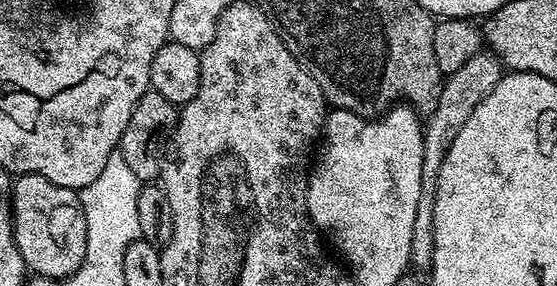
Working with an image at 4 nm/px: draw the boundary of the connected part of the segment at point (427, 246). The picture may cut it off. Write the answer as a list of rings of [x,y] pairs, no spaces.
[[[480,50],[461,66],[461,70],[450,73],[443,81],[441,98],[437,98],[437,106],[426,117],[423,130],[423,161],[421,162],[421,178],[423,179],[423,193],[421,202],[417,206],[417,218],[413,218],[413,246],[411,247],[410,267],[430,269],[433,250],[435,249],[435,239],[433,238],[433,202],[435,201],[435,187],[437,186],[437,176],[441,170],[441,162],[445,162],[445,154],[449,154],[449,146],[453,146],[453,138],[457,138],[457,133],[461,126],[473,114],[477,106],[501,82],[505,75],[505,69],[499,57],[490,50]]]

